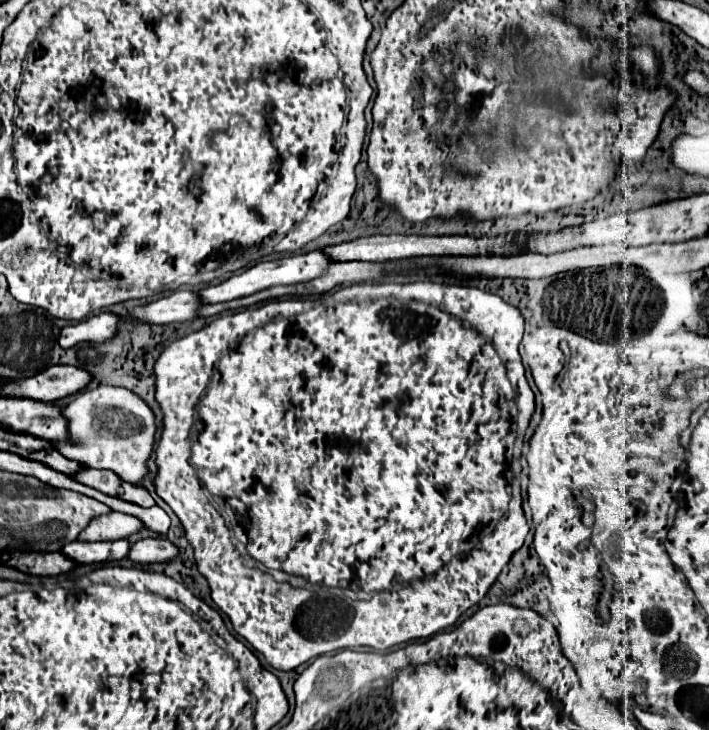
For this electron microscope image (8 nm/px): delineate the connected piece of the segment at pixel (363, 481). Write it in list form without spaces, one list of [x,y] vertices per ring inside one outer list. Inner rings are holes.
[[[433,281],[357,283],[325,293],[315,301],[279,299],[255,309],[245,309],[233,315],[217,317],[211,325],[173,341],[169,347],[161,351],[153,365],[155,401],[159,403],[159,409],[163,413],[163,431],[155,449],[155,493],[165,503],[169,503],[173,513],[181,519],[185,537],[191,543],[193,553],[197,557],[197,569],[207,579],[211,599],[215,601],[215,605],[231,619],[233,629],[243,639],[247,639],[259,653],[263,653],[263,657],[273,669],[293,671],[319,655],[339,649],[371,647],[375,651],[387,651],[389,647],[399,643],[427,639],[437,631],[451,627],[469,607],[473,607],[485,597],[485,593],[497,581],[505,563],[523,545],[525,535],[529,533],[529,523],[523,515],[521,492],[512,492],[511,497],[511,483],[507,477],[511,471],[517,430],[528,428],[535,409],[534,393],[519,357],[518,347],[522,338],[523,317],[519,309],[505,303],[499,295],[481,291],[477,287],[443,285]],[[205,491],[211,497],[211,503],[205,497]],[[225,525],[233,533],[233,545],[229,541],[229,529]],[[483,537],[487,537],[487,543],[481,547],[479,541],[483,541]],[[246,555],[255,559],[257,563],[263,563],[267,569],[279,569],[293,577],[321,581],[327,587],[375,591],[375,597],[371,597],[369,601],[353,601],[347,595],[323,595],[309,589],[293,589],[289,583],[277,583],[269,573],[261,573],[259,569],[249,569],[243,565]]]

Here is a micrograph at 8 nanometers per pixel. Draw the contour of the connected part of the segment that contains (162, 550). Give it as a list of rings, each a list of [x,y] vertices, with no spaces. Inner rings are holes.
[[[141,539],[131,545],[129,559],[135,563],[155,563],[155,561],[169,561],[177,555],[177,547],[167,539]]]

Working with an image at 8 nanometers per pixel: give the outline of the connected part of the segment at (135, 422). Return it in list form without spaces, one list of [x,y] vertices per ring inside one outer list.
[[[99,385],[93,391],[77,395],[63,407],[67,419],[67,439],[51,441],[51,445],[71,461],[79,461],[83,467],[109,469],[121,477],[121,481],[137,483],[147,475],[147,459],[153,451],[155,417],[151,409],[125,387]]]

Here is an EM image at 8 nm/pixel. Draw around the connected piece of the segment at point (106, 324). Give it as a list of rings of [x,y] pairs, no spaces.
[[[99,313],[99,315],[93,315],[85,321],[79,321],[75,325],[67,325],[61,329],[61,335],[59,335],[59,345],[63,349],[69,349],[77,343],[83,343],[83,341],[107,341],[115,335],[117,327],[119,327],[119,317],[115,313]]]

